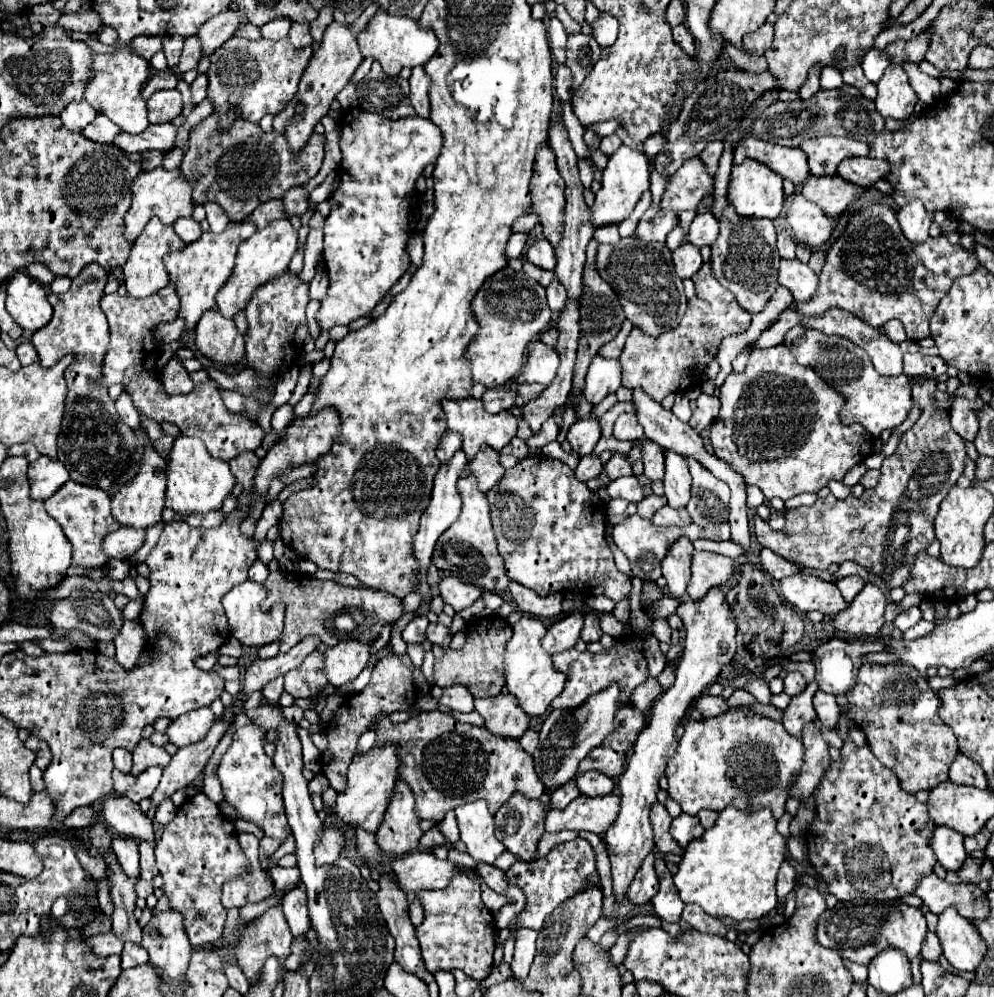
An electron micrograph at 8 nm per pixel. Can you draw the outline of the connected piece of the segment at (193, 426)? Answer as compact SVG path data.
M166 285L156 295L146 299L134 299L130 295L120 297L118 293L102 297L102 311L110 323L110 347L104 359L102 379L104 387L120 383L126 393L130 393L132 403L138 411L144 411L156 423L170 421L174 423L182 435L198 437L206 443L206 449L214 459L230 461L242 451L256 451L264 439L264 431L258 423L250 423L250 419L242 419L242 415L228 411L220 395L221 387L209 379L204 383L196 383L190 393L166 395L158 383L154 361L158 359L158 341L154 339L154 331L158 323L174 321L178 315L178 295L176 289Z

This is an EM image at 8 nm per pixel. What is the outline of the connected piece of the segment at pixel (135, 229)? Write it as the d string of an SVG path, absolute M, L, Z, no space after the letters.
M156 167L152 171L144 171L138 173L138 177L134 177L130 189L132 189L132 205L128 209L128 213L124 215L124 239L128 243L134 243L136 237L142 233L142 229L146 227L146 223L152 217L162 219L162 223L166 225L174 225L174 221L178 217L186 217L192 215L194 211L194 203L192 203L192 181L188 181L184 175L178 175L178 171L166 171L162 167Z

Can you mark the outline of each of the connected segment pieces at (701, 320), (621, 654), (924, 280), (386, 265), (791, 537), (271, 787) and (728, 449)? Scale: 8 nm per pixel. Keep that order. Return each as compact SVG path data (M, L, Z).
M704 263L700 271L694 273L692 281L696 285L696 295L688 299L686 315L674 331L666 331L660 337L648 337L640 329L632 329L620 355L622 385L626 389L638 387L658 401L670 393L684 393L704 379L704 367L716 357L720 341L728 335L744 333L750 327L752 315L716 281L710 263Z
M628 635L626 641L616 641L614 647L610 649L602 649L600 653L590 653L590 651L560 651L556 655L552 655L552 663L556 671L562 671L566 675L566 683L564 683L564 691L560 697L556 697L552 701L552 709L572 709L572 707L582 707L582 703L586 703L586 699L590 695L600 693L602 689L606 689L610 683L618 683L620 691L622 691L622 703L630 703L630 695L632 691L644 683L648 679L648 663L646 663L646 655L636 649L636 645L630 645L632 639L636 639L636 635Z
M870 203L866 209L850 217L844 233L830 247L824 269L820 273L820 285L818 285L818 291L814 293L814 299L810 299L810 303L792 303L792 309L802 315L822 315L830 307L844 309L860 317L872 327L880 327L890 319L898 319L902 321L908 337L914 341L920 341L930 335L928 321L934 315L938 301L946 295L946 291L954 283L954 279L958 279L960 275L970 275L976 267L978 267L976 255L964 251L962 245L952 245L944 235L934 239L930 237L928 241L918 245L910 243L900 231L896 213L886 205Z
M352 111L342 117L340 183L330 195L330 215L324 225L324 263L330 283L316 313L322 331L370 315L410 267L404 249L418 221L414 183L424 167L436 161L440 147L440 129L418 115L390 121L376 113Z
M936 381L912 385L912 399L922 407L922 415L918 423L900 437L894 455L882 463L878 487L870 491L872 497L866 497L866 491L862 493L860 499L852 495L848 495L846 499L836 499L834 495L828 495L826 499L818 499L812 507L786 509L786 527L782 531L774 531L760 517L754 517L754 531L760 545L772 549L776 555L782 555L784 559L804 563L808 567L816 567L822 571L826 571L830 563L840 565L844 561L854 561L860 567L868 569L870 573L882 575L888 589L904 587L904 583L910 581L910 563L914 563L916 555L926 551L926 547L934 541L934 517L938 513L938 505L948 495L948 489L956 485L958 477L964 471L966 459L964 441L958 435L954 435L948 411L938 411L932 407L932 403L936 401L934 393Z
M248 725L240 727L234 735L232 745L224 753L220 767L218 767L218 777L222 783L224 799L240 813L244 821L252 821L258 827L264 829L268 837L276 837L284 841L288 837L290 825L286 821L284 813L284 803L282 803L282 773L274 767L272 759L264 753L262 747L264 731L258 725Z
M776 345L770 349L754 349L746 359L746 369L742 373L730 373L720 387L722 409L712 425L710 441L714 453L726 459L734 471L738 471L746 485L756 485L766 499L780 497L782 501L800 493L818 493L828 481L842 477L860 461L872 453L874 437L860 425L842 425L840 409L844 407L844 397L816 375L814 369L802 367L790 355L790 347Z

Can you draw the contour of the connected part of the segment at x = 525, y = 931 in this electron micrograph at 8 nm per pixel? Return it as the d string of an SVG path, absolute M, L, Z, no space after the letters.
M520 928L516 935L516 949L514 959L510 963L512 975L522 981L528 975L528 969L532 965L532 959L536 955L536 940L538 932L528 928Z

